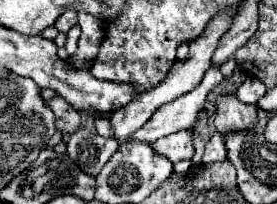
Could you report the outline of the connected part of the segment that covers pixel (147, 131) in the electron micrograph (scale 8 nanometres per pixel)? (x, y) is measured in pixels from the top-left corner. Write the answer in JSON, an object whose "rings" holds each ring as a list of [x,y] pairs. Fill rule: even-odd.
{"rings":[[[211,66],[206,71],[202,83],[196,89],[192,89],[190,93],[186,93],[186,95],[182,95],[182,97],[178,97],[166,105],[162,105],[150,117],[150,121],[146,121],[146,125],[142,129],[138,129],[138,133],[134,133],[134,137],[130,137],[130,141],[142,141],[142,143],[152,145],[160,137],[172,135],[172,133],[182,131],[182,129],[192,129],[198,113],[204,107],[204,101],[206,101],[210,89],[216,87],[223,79],[220,67]]]}

